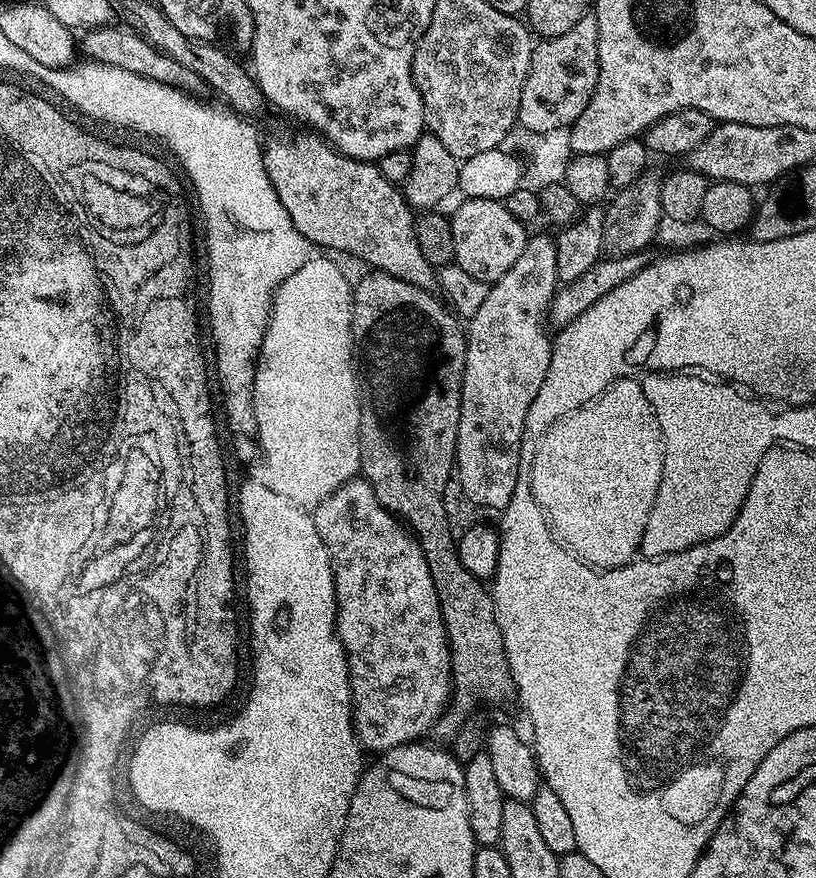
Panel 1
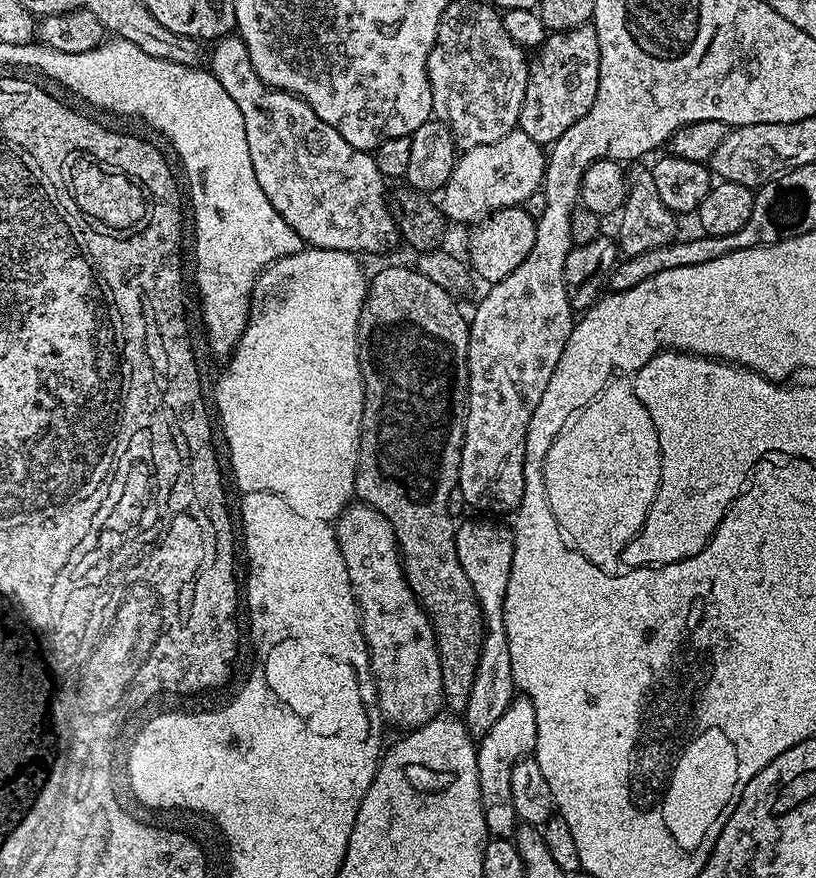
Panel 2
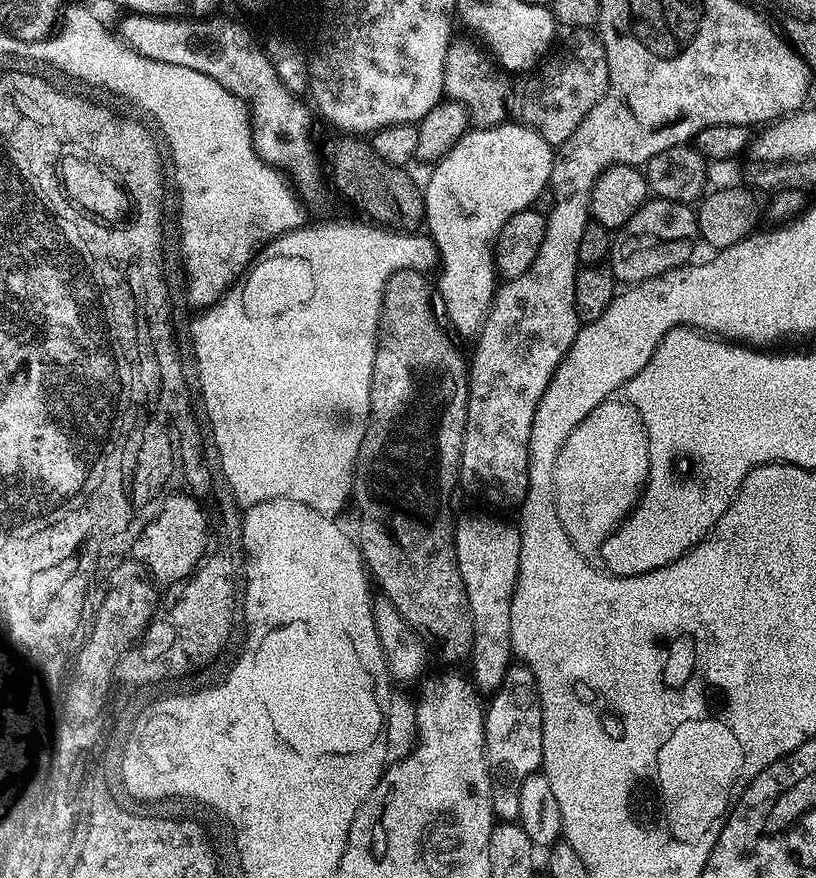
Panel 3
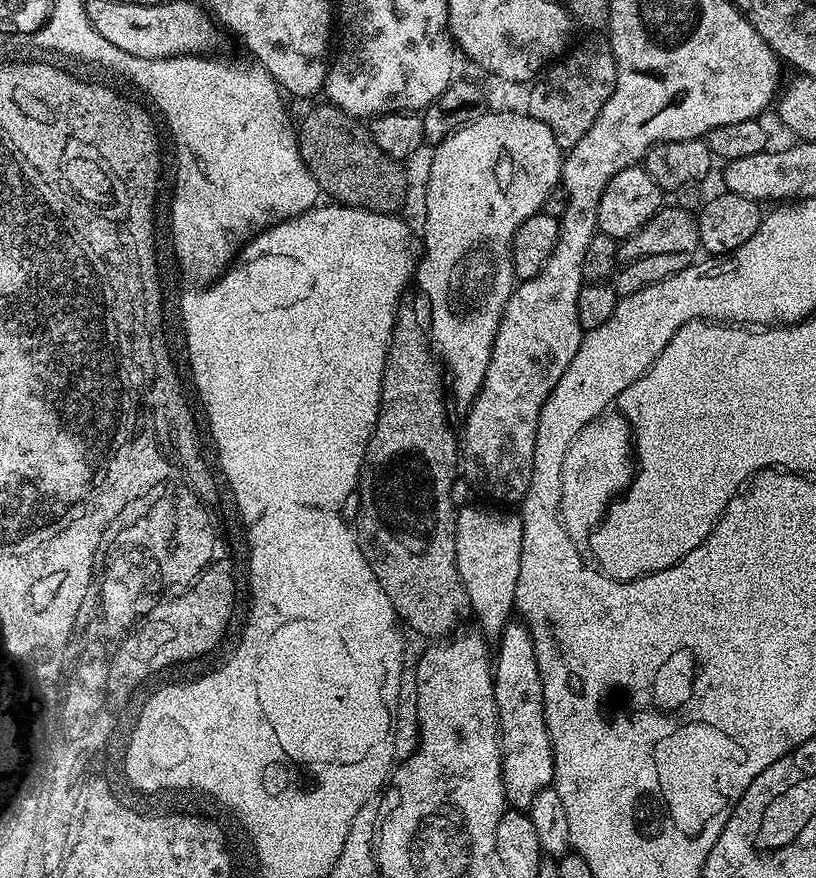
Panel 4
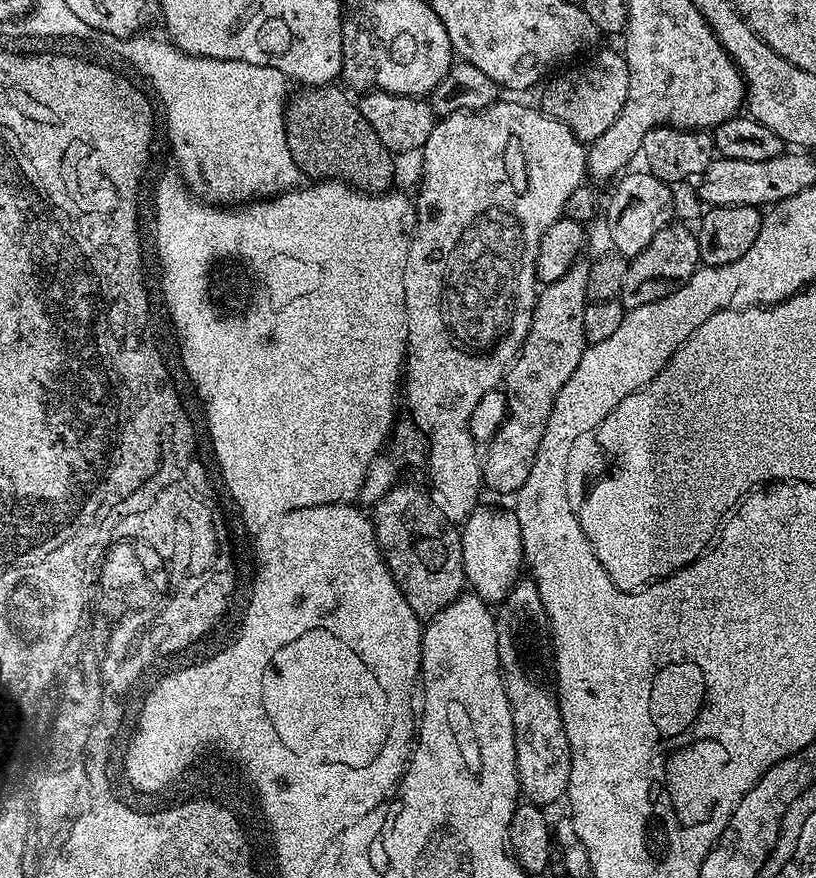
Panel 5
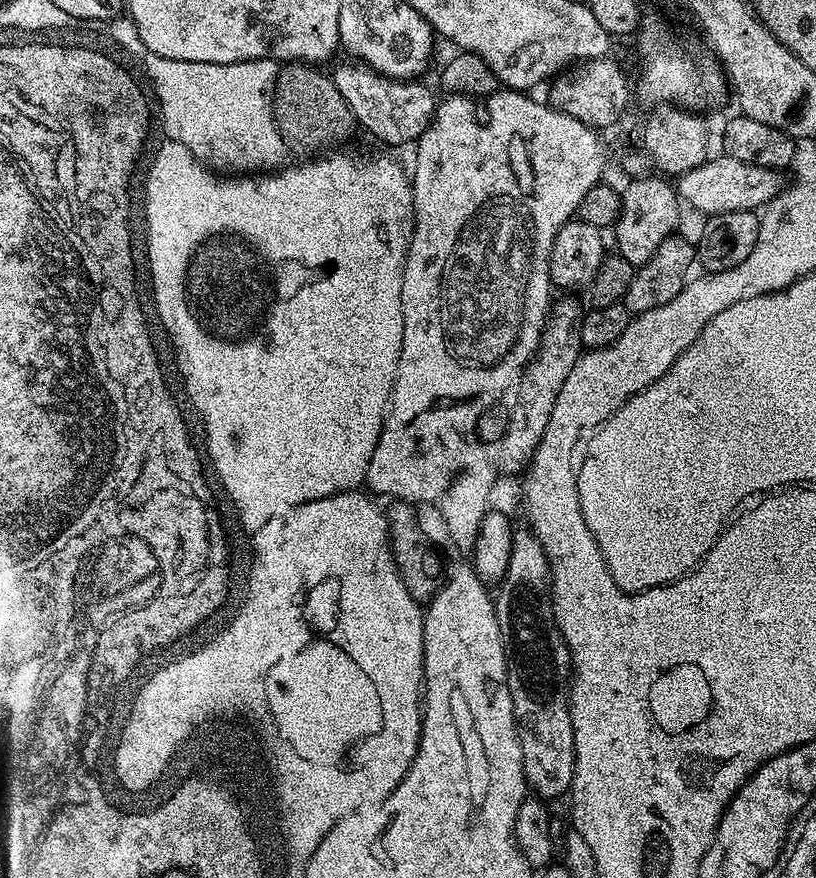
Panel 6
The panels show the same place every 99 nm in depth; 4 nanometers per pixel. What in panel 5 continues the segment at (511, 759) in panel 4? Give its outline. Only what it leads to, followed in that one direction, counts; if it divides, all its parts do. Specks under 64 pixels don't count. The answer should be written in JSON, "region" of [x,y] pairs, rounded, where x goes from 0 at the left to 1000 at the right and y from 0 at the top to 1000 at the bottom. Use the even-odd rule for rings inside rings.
{"region":[[[637,658],[623,674],[623,679],[613,685],[607,694],[608,716],[610,718],[610,754],[618,772],[620,795],[625,800],[625,813],[630,822],[630,859],[632,866],[630,874],[635,882],[637,901],[641,910],[648,916],[673,918],[680,911],[692,910],[696,892],[699,891],[699,845],[694,841],[691,823],[686,817],[686,805],[681,798],[680,787],[667,780],[662,770],[656,770],[647,762],[647,752],[637,744],[632,729],[627,724],[662,724],[672,720],[672,707],[667,705],[667,691],[659,681],[659,667],[651,659]]]}

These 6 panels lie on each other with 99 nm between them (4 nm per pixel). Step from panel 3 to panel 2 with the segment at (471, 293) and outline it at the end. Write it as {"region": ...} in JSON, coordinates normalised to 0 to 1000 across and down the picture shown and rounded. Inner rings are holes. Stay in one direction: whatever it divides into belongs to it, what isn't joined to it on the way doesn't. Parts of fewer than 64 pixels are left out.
{"region":[[[629,148],[621,150],[610,162],[600,162],[596,166],[581,166],[563,174],[551,203],[544,208],[542,222],[537,231],[540,241],[550,252],[560,251],[567,257],[577,256],[599,240],[608,241],[613,237],[631,237],[635,230],[641,230],[654,221],[659,212],[667,208],[669,190],[669,173],[663,165],[654,162],[643,150]]]}

